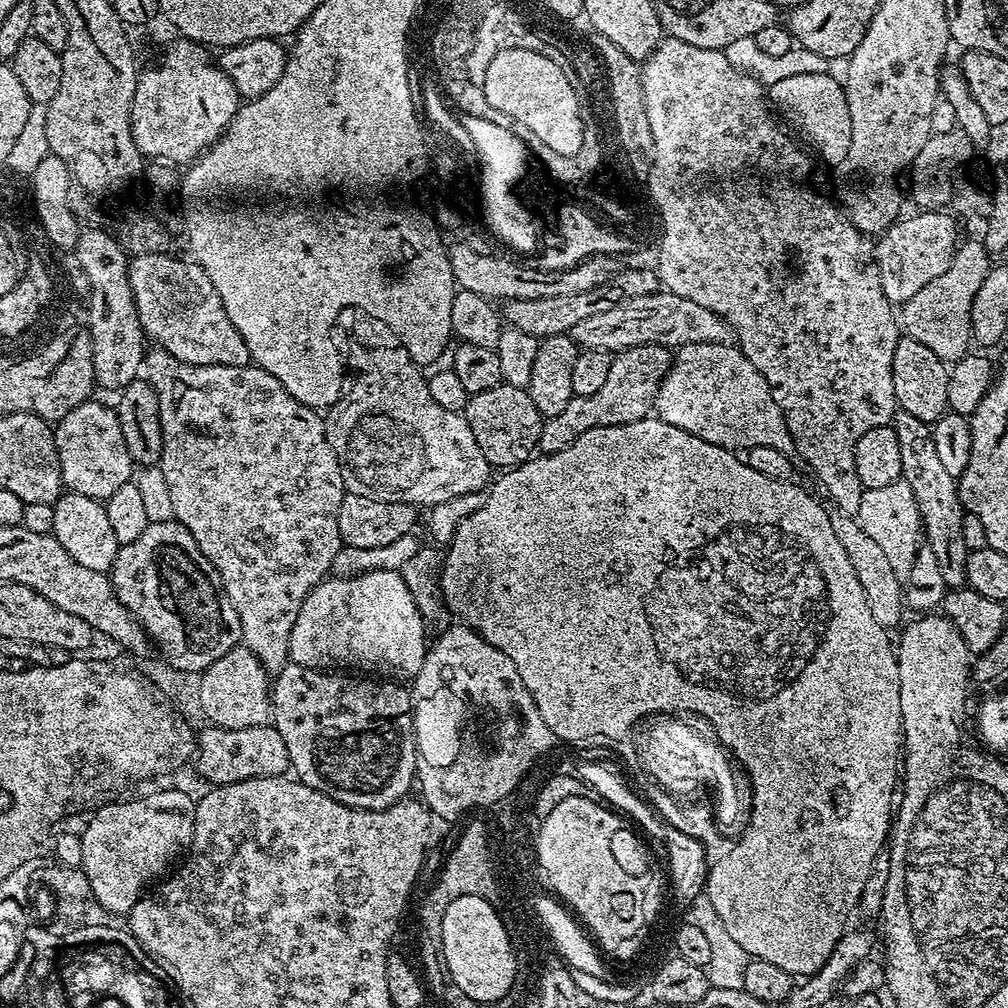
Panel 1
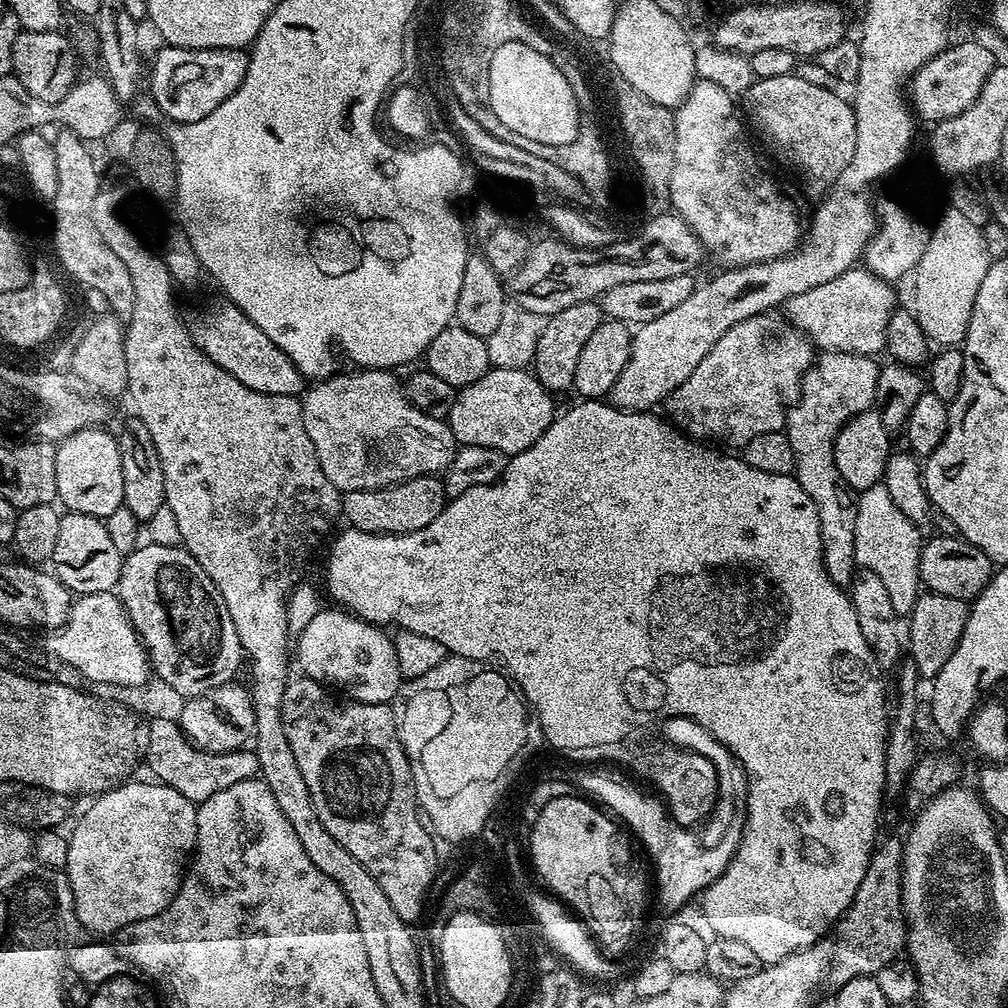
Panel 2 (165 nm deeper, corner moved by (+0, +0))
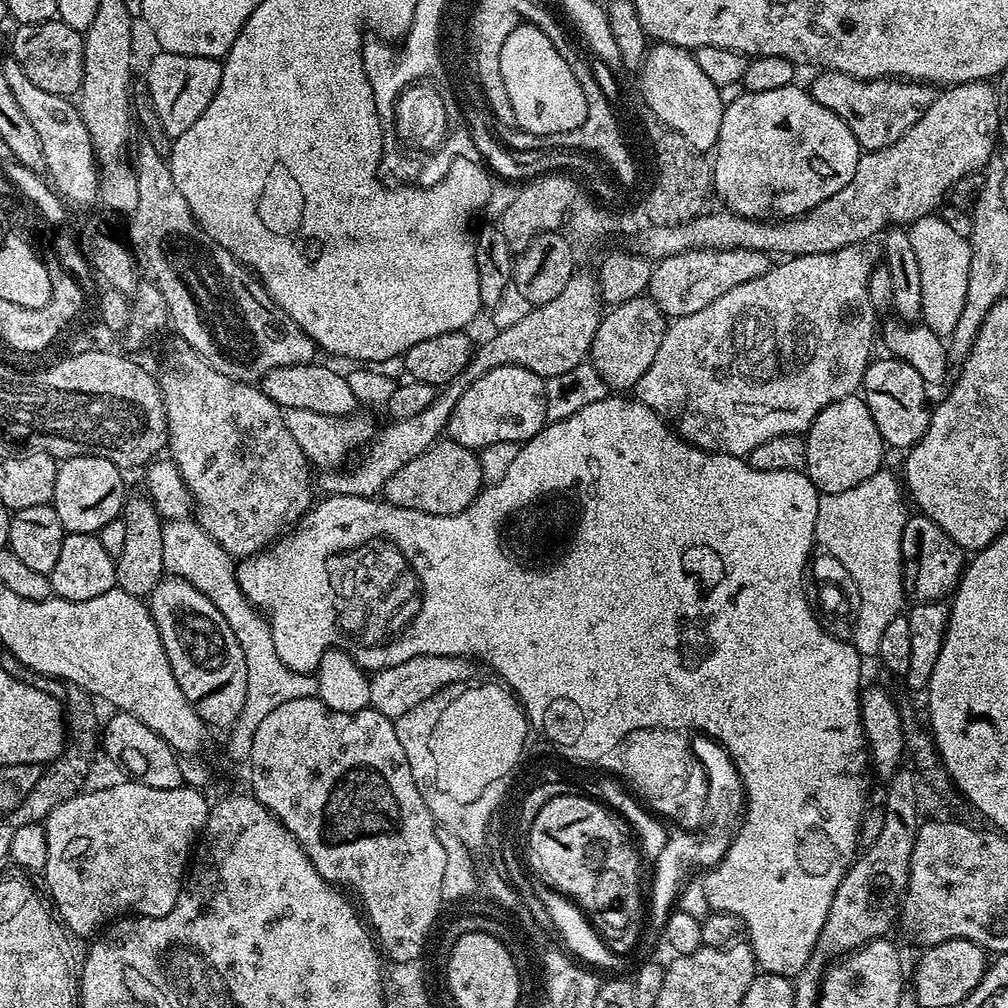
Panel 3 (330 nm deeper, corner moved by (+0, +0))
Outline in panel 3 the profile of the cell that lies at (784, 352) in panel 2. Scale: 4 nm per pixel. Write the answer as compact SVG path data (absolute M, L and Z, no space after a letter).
M853 246L837 252L785 259L777 263L780 264L777 268L776 265L769 267L766 274L750 282L742 282L742 286L734 286L734 290L726 290L726 294L710 302L706 310L698 310L698 314L675 317L662 338L662 346L658 346L658 354L654 354L654 362L650 362L650 370L646 370L646 374L642 374L642 378L636 383L635 399L641 400L647 408L654 410L654 414L658 414L681 440L687 440L695 448L702 448L706 452L725 452L731 456L746 458L750 450L754 450L754 446L762 446L766 438L782 434L795 436L807 433L814 418L822 410L826 410L826 406L847 396L857 395L864 382L864 371L874 356L872 339L876 340L878 336L878 313L870 302L868 293L868 279L872 276L874 261L863 252L864 250L863 247Z

